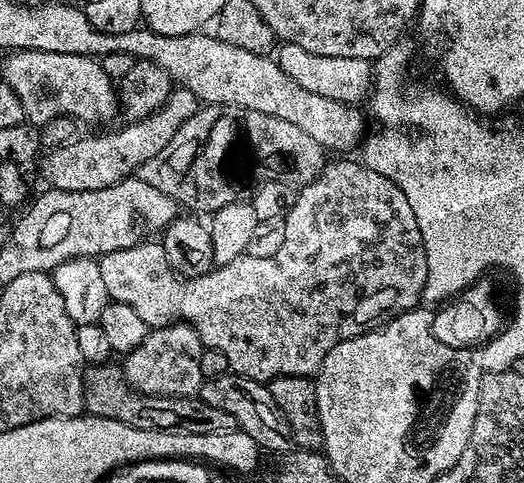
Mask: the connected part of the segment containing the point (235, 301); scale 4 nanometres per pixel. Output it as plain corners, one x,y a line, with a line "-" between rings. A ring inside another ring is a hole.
348,158
333,159
336,160
333,164
332,161
325,163
319,176
309,184
303,185
296,192
296,201
292,203
287,216
284,217
286,239
282,241
282,247
275,254
270,254
270,258
254,258
245,254
234,258
229,264
213,267
211,272
203,272
200,276
189,278
179,276
170,266
170,262
166,262
163,243
156,241
155,244
154,241
146,241
147,239
145,239
129,248
114,250
99,257
102,282
108,291
109,301
122,306
130,306
130,310
134,310
134,314
138,314
138,318
142,318
142,322
146,322
149,329
165,328
168,324
177,322
192,325
205,348
222,350
222,354
226,354
228,367
235,375
261,382
267,382
279,376
315,377
326,358
326,354
335,344
373,331
374,326
381,323
380,315
383,312
386,314
385,317
391,318
401,316
403,312
412,311
421,303
426,286
426,278
424,277
426,246
422,242
422,230
418,230
418,218
414,218
414,210
411,208
410,202
406,202
406,194
402,194
402,190
398,190
398,186
394,186
394,182
390,182
390,178
370,170
363,162
356,161
355,164
352,160
344,159

